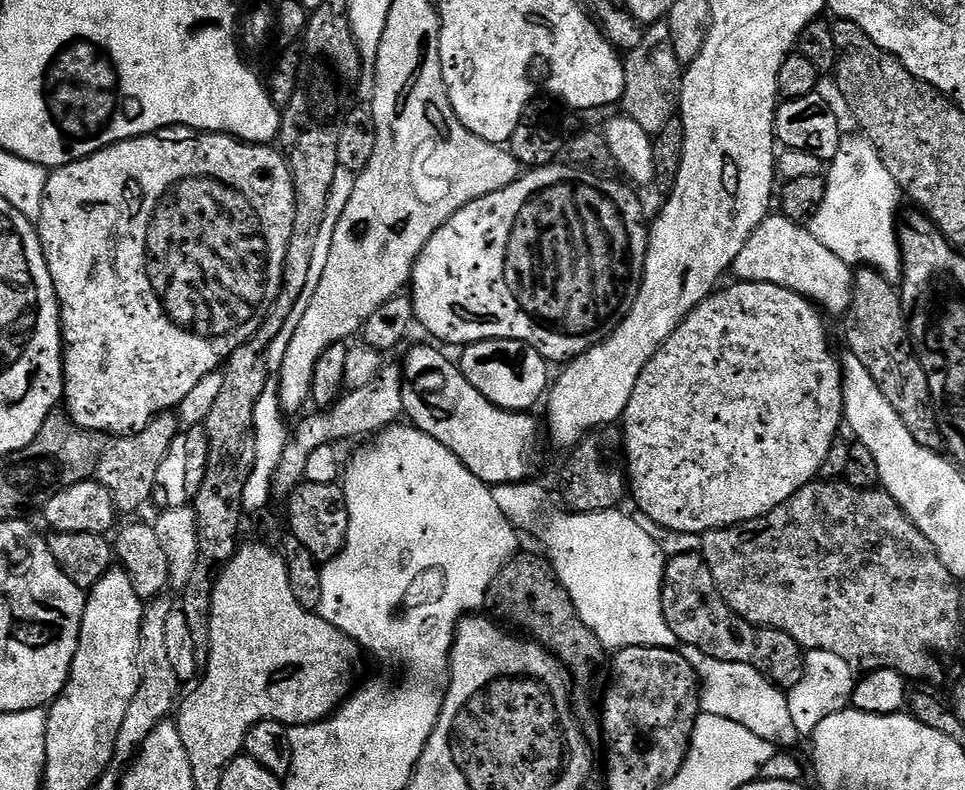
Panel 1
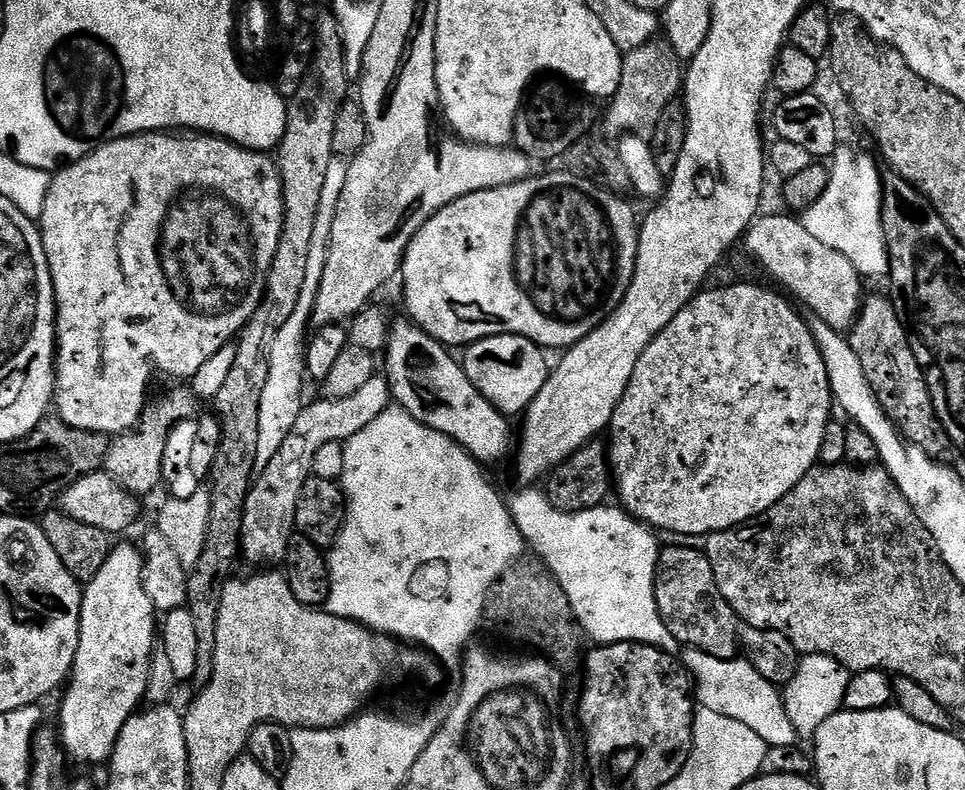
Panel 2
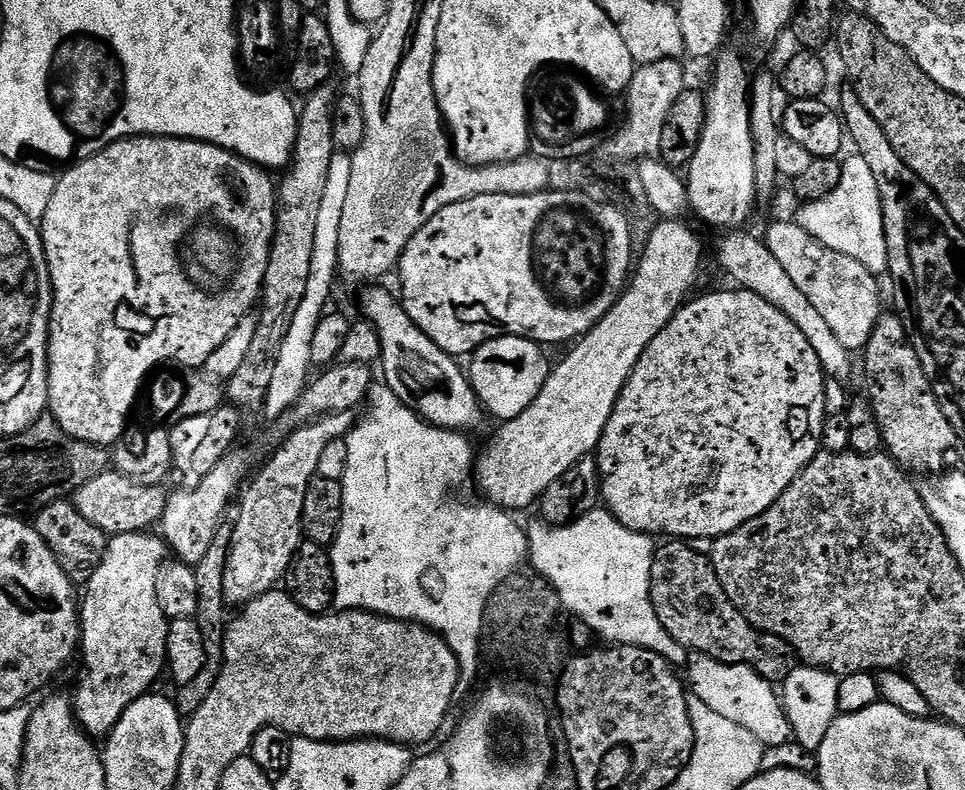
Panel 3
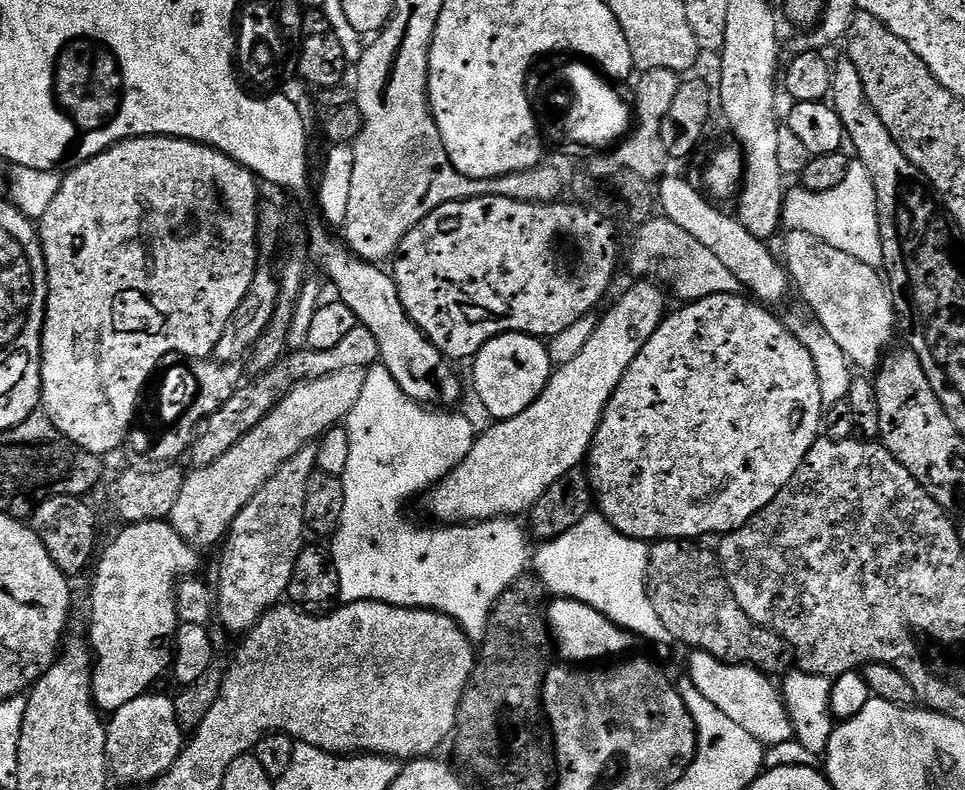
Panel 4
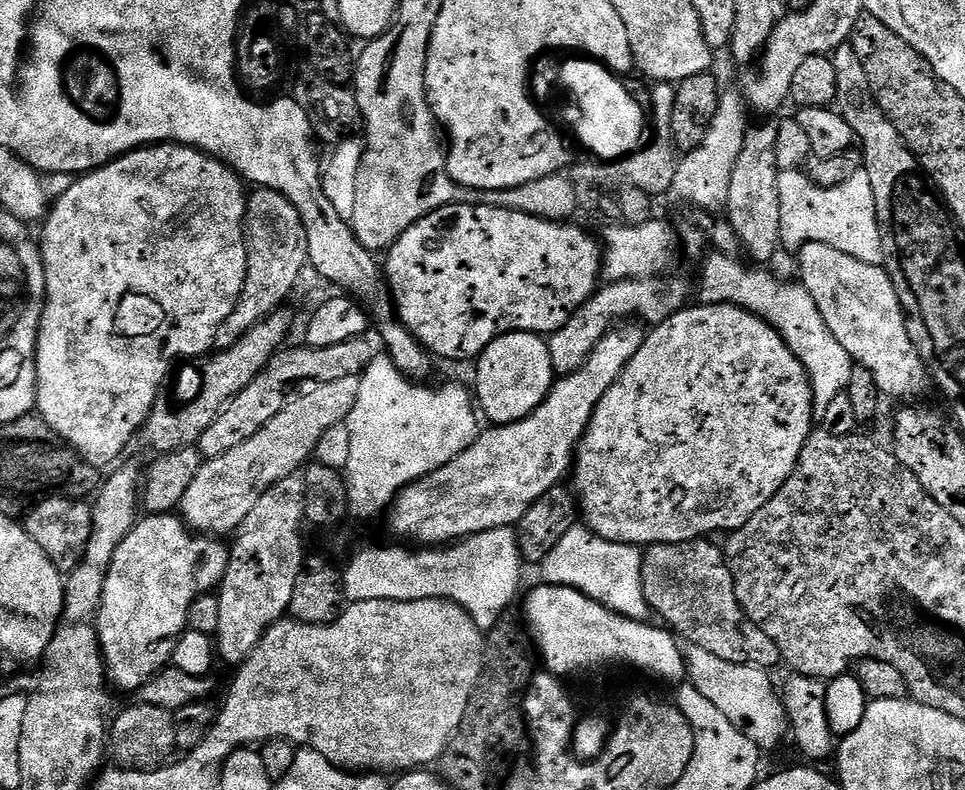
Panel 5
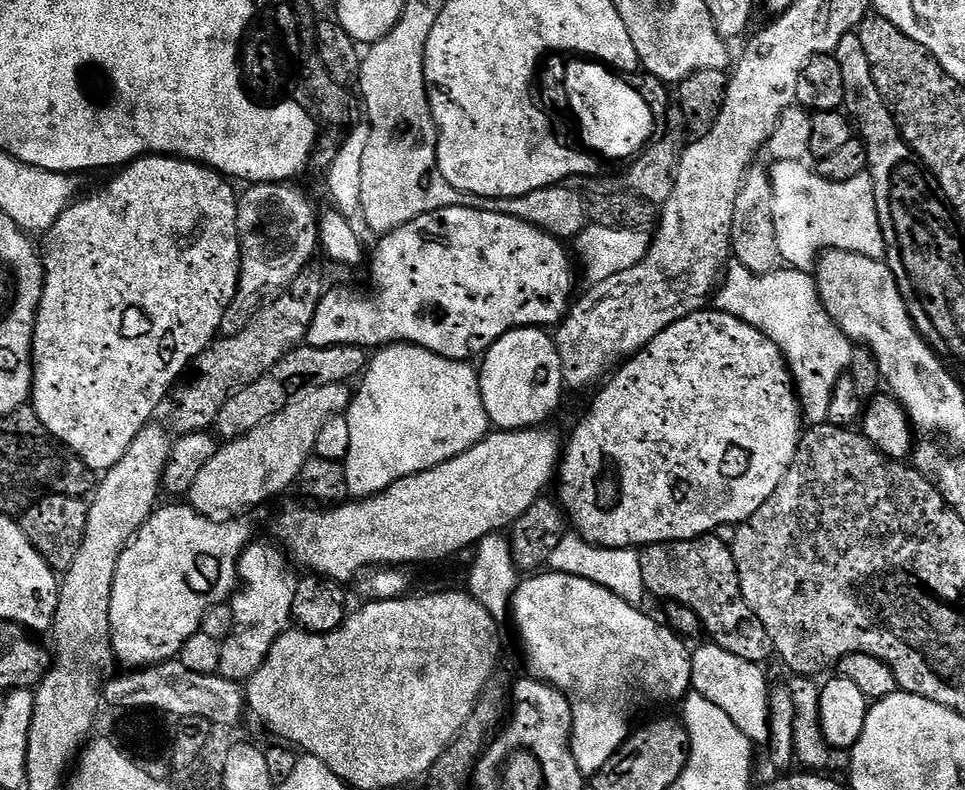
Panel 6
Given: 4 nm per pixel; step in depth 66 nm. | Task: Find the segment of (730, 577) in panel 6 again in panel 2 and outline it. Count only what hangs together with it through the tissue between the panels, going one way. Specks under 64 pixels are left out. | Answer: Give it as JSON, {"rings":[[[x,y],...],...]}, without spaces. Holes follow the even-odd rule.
{"rings":[[[667,548],[660,554],[660,561],[656,563],[656,601],[661,618],[666,622],[670,634],[685,649],[696,648],[714,658],[724,660],[745,660],[762,676],[775,686],[785,686],[794,678],[802,659],[802,653],[796,649],[794,642],[777,632],[767,632],[755,628],[745,622],[722,598],[722,590],[718,590],[718,582],[714,582],[714,570],[710,566],[707,555],[696,548]]]}

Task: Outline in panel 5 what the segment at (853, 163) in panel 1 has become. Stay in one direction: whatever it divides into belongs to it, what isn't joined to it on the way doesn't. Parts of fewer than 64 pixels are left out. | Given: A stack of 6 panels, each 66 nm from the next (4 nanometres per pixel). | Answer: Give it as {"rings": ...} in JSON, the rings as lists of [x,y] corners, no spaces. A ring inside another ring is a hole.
{"rings":[[[784,170],[778,178],[778,198],[782,202],[781,245],[785,249],[799,250],[810,242],[822,242],[858,258],[858,262],[884,264],[884,247],[874,206],[874,190],[870,190],[870,178],[861,170],[842,186],[823,188],[803,171]]]}

